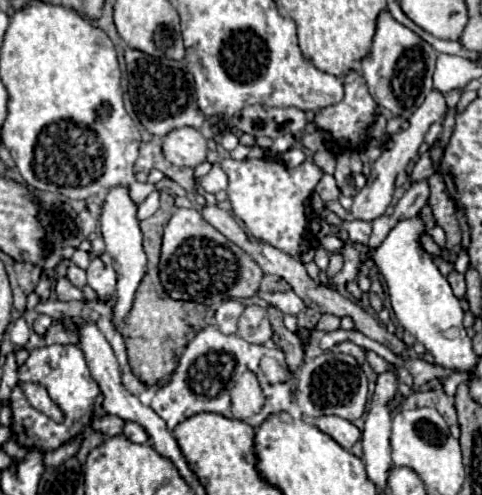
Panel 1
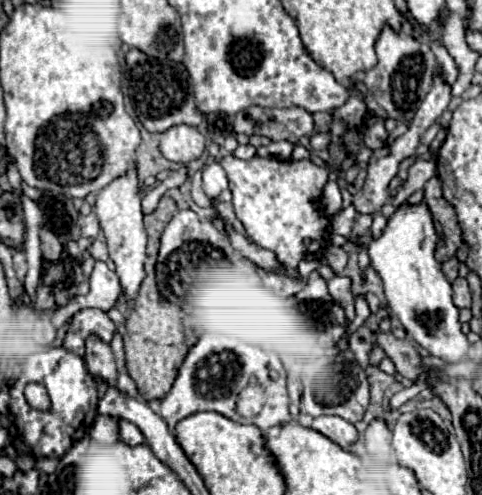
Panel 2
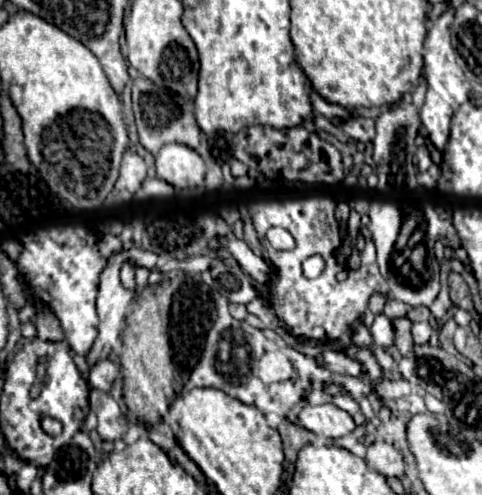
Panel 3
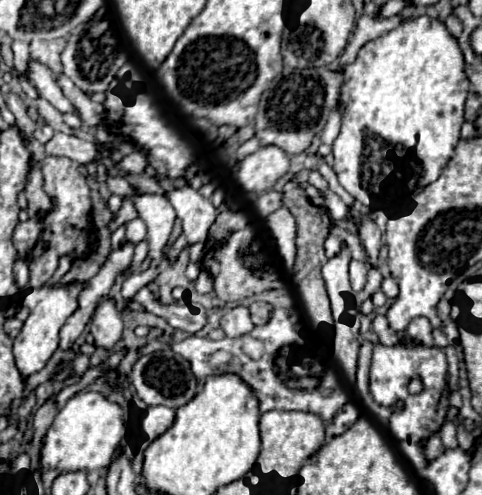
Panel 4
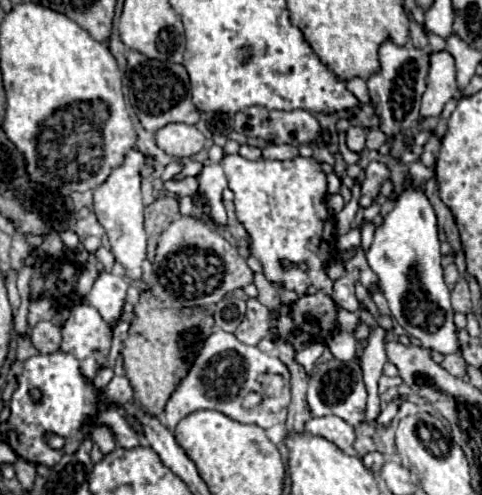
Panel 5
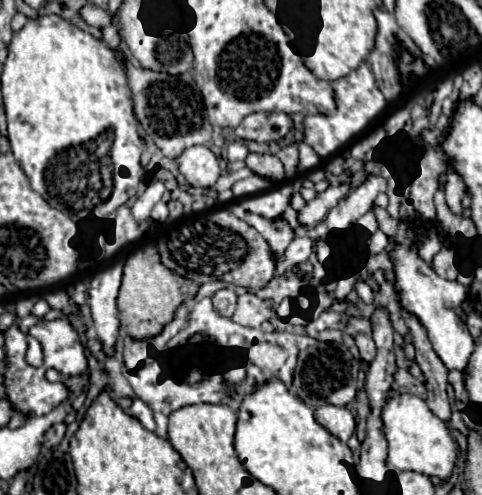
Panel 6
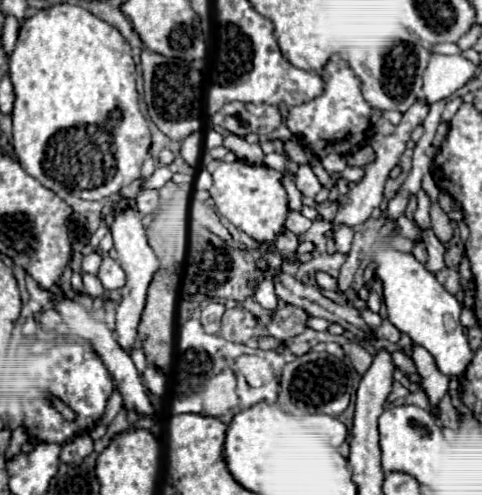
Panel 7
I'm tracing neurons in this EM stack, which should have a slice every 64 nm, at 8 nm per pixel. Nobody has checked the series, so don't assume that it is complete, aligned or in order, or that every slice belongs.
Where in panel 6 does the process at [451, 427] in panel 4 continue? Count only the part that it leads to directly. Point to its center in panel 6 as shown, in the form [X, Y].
[4, 411]

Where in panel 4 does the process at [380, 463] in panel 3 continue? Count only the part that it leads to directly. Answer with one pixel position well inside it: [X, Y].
[69, 490]

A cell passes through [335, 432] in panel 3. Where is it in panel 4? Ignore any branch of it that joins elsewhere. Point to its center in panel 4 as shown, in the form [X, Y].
[158, 419]

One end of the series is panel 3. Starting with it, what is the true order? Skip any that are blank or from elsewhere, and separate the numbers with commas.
3, 5, 2, 1, 7, 6, 4

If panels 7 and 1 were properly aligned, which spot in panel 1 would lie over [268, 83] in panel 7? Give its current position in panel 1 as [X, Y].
[287, 84]

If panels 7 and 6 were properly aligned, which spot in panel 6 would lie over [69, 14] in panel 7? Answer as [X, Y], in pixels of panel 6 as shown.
[57, 23]

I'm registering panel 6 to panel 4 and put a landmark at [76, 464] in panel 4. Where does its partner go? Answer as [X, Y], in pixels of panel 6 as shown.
[414, 464]

